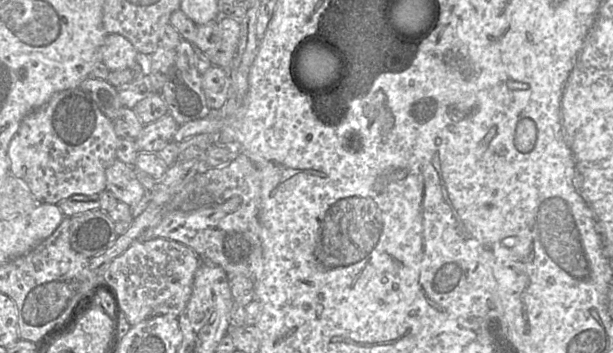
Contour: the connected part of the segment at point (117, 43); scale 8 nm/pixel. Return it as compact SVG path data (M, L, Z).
M107 34L101 50L101 58L109 71L123 70L136 64L138 52L119 34Z

